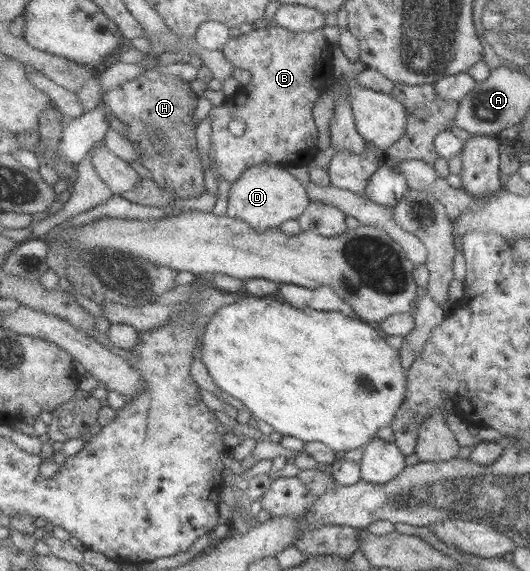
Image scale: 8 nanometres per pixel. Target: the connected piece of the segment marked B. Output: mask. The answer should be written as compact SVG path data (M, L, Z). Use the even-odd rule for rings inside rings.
M265 26L252 30L248 34L240 34L228 38L227 44L220 48L222 57L226 58L232 67L247 71L251 77L246 85L240 85L240 98L232 94L228 102L219 106L211 106L207 117L212 132L210 133L210 148L214 151L213 161L217 177L233 183L248 167L262 163L298 167L308 165L317 154L318 130L312 119L312 106L332 81L330 44L322 34L322 30L312 32L293 32L278 26ZM238 120L244 124L241 136L233 136L228 131L228 123Z

